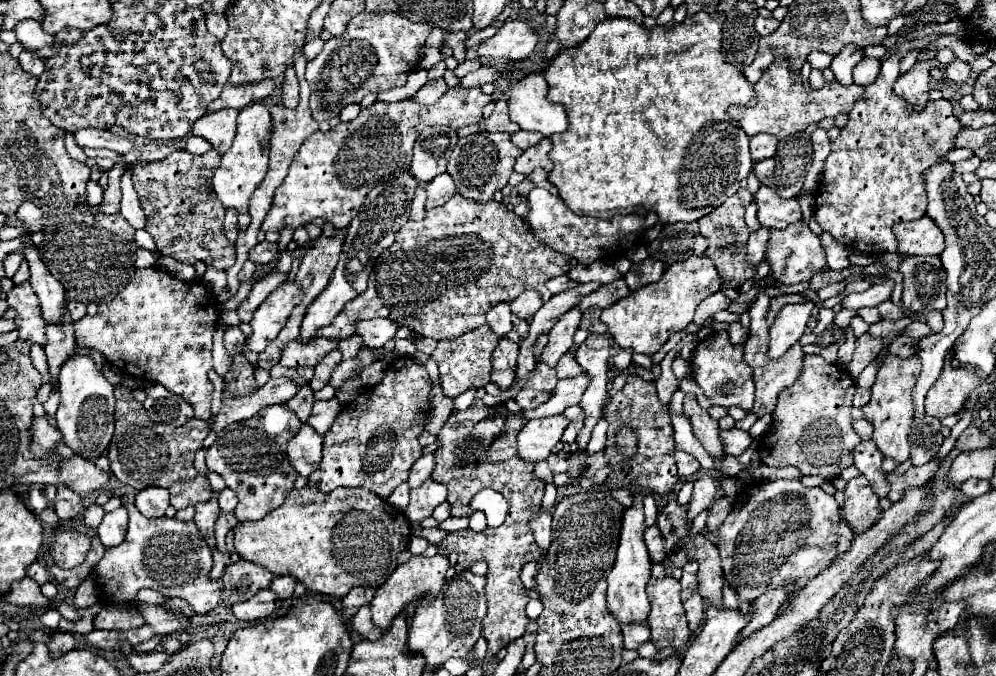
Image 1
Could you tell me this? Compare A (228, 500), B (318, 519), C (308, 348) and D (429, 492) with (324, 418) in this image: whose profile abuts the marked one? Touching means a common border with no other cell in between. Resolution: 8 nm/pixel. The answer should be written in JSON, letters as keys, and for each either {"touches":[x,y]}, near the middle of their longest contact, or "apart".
{"A":"apart","B":"apart","C":"apart","D":"apart"}

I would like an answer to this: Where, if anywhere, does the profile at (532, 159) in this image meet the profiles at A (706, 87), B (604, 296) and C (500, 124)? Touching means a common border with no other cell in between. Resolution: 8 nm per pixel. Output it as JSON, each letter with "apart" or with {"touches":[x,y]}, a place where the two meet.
{"A":{"touches":[548,155]},"B":"apart","C":"apart"}

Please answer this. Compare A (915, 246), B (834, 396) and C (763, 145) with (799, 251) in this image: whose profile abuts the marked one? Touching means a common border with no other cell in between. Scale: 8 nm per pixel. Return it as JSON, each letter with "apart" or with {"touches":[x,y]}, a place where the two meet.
{"A":"apart","B":"apart","C":"apart"}

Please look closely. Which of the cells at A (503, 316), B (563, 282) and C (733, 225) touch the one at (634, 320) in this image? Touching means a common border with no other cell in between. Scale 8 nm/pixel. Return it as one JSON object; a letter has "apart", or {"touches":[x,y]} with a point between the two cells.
{"A":"apart","B":"apart","C":{"touches":[715,267]}}

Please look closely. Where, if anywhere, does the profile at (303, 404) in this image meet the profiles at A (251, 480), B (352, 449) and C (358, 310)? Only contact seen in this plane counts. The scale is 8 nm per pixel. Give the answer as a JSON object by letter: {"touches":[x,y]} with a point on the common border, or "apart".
{"A":{"touches":[293,413]},"B":"apart","C":"apart"}

